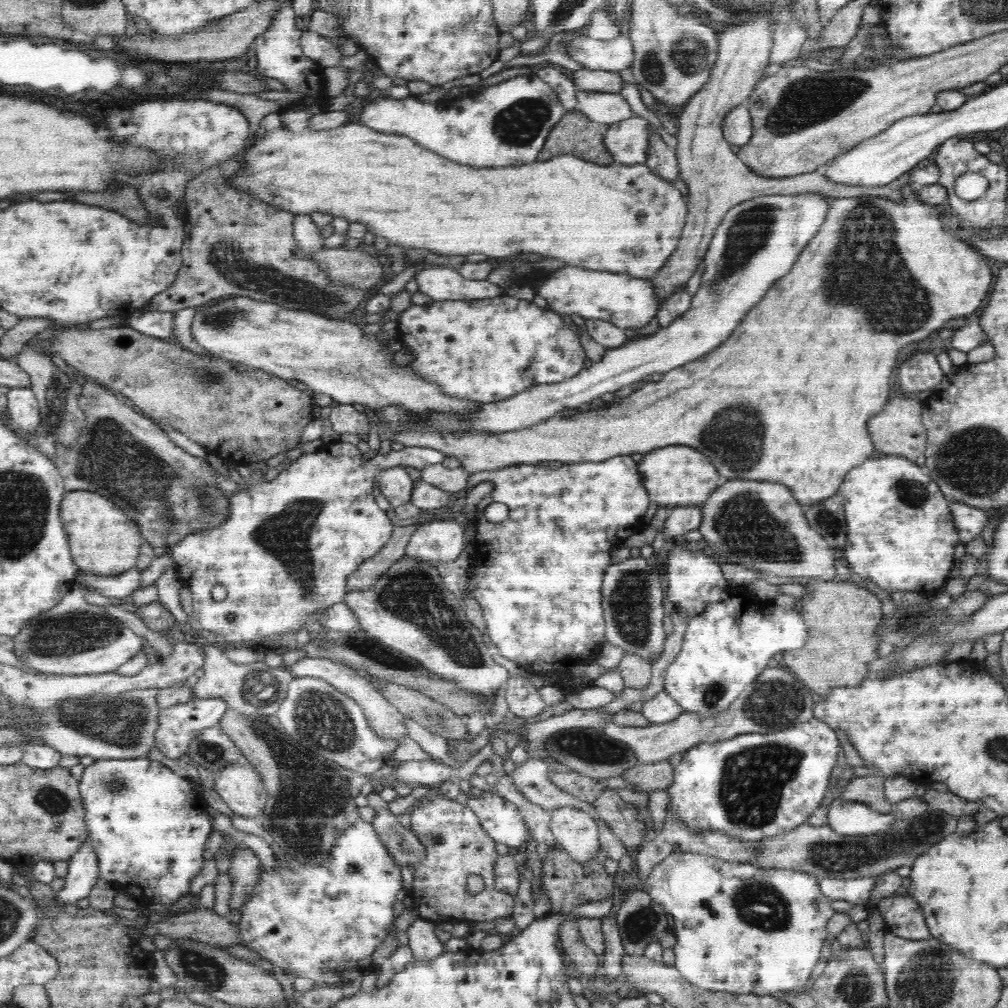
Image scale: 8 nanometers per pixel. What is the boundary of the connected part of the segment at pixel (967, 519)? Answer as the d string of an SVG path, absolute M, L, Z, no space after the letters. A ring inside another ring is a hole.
M952 501L950 513L954 517L960 542L964 544L970 542L976 536L980 536L980 532L988 524L988 514L982 512L979 508L956 504L956 502Z

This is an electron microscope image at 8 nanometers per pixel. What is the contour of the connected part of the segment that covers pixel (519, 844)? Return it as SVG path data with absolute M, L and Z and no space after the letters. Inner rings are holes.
M498 793L469 795L465 805L477 810L482 829L496 842L523 849L532 837L516 806Z

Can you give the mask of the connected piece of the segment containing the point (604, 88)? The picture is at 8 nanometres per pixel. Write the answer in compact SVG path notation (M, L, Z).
M590 70L574 71L572 82L577 90L618 93L624 88L624 80L617 71Z

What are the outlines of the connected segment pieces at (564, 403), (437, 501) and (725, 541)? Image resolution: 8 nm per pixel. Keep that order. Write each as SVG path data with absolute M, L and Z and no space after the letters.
M812 192L790 196L760 196L753 200L742 202L730 208L730 211L724 215L720 226L714 230L714 236L712 236L703 259L706 268L704 268L704 273L702 274L702 281L697 292L691 297L690 308L682 316L678 316L672 324L668 324L666 328L660 327L660 330L655 332L654 336L634 340L634 342L629 340L622 346L608 348L599 362L585 367L571 379L554 384L530 386L530 388L522 390L516 396L495 403L482 403L481 408L470 417L433 413L424 419L418 419L418 417L406 415L400 409L400 406L392 404L392 406L387 406L380 413L375 412L377 418L374 418L374 420L376 420L377 427L380 424L383 426L383 428L377 428L377 432L379 429L387 433L396 432L398 429L413 429L418 423L421 425L424 421L426 421L424 425L428 425L432 429L438 429L440 433L444 431L450 431L450 433L457 433L458 431L470 431L470 433L515 431L538 424L540 421L556 416L556 414L562 415L566 409L576 411L581 404L590 403L594 398L600 398L603 394L614 393L623 386L632 385L638 381L642 382L643 378L646 378L649 374L654 374L654 372L665 373L687 362L696 360L708 354L708 352L712 352L714 348L718 348L724 340L728 340L728 336L732 334L732 330L746 316L746 312L762 300L764 294L772 288L772 284L778 278L782 278L784 274L790 272L790 268L798 260L798 256L804 250L804 246L814 238L814 234L818 232L818 228L824 224L828 208L830 208L828 206L828 197L824 194L813 194Z
M404 466L408 475L412 478L412 496L410 501L414 506L422 510L432 510L433 508L440 508L450 502L450 493L442 490L440 487L424 482L420 476L418 468L412 466Z
M728 480L724 486L720 486L716 492L712 492L710 498L707 498L702 506L702 522L698 526L698 530L702 533L703 538L709 543L710 550L716 556L716 563L720 560L729 562L730 564L738 564L744 566L748 570L757 571L759 574L766 574L768 576L806 576L808 578L818 578L822 580L834 580L836 569L834 569L834 551L828 546L828 543L822 538L819 532L813 530L805 517L800 504L794 500L792 492L788 492L788 488L784 488L782 484L764 484L764 482L750 482L750 480Z

